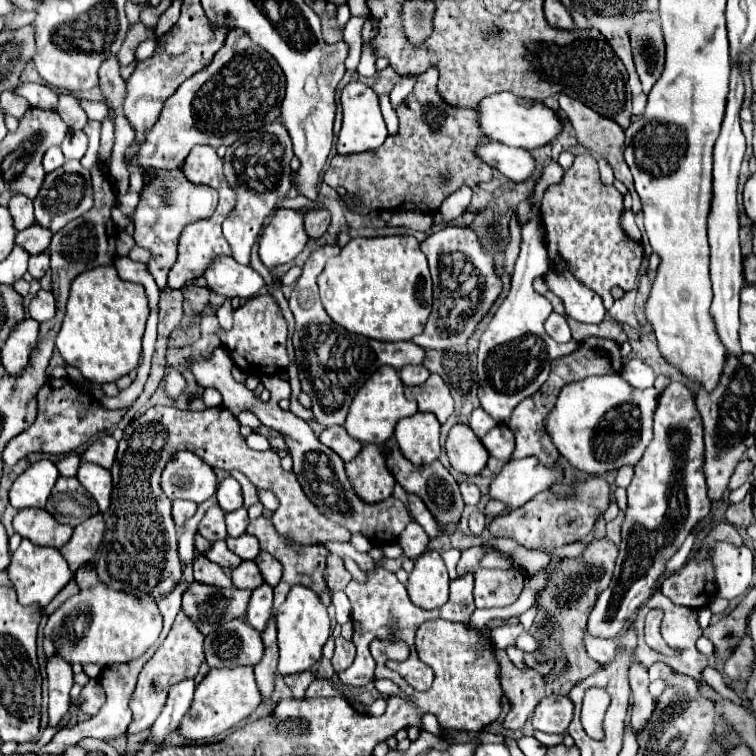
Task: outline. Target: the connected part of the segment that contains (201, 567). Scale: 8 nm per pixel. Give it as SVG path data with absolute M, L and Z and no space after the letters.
M198 556L194 560L194 580L202 584L210 584L216 588L230 588L232 580L230 576L214 562L210 562L206 556Z

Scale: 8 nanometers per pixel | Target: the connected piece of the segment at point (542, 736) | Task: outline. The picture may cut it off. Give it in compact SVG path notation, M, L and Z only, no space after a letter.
M537 731L534 734L534 737L538 741L540 741L542 744L549 747L549 746L553 746L553 745L562 743L564 737L567 734L568 734L567 732L565 732L563 734L547 734L547 733L541 732L541 731Z

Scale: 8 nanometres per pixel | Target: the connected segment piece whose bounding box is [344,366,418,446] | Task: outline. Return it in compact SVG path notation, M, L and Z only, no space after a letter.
M382 366L380 370L376 370L368 378L368 382L354 396L344 428L352 438L356 438L360 442L370 442L370 444L384 446L390 440L390 436L394 434L396 422L400 418L412 416L416 412L418 412L416 402L406 400L406 396L404 396L404 384L402 384L398 372L392 366Z

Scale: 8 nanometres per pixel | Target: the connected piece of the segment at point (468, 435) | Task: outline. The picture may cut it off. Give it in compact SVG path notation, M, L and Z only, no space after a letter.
M468 424L452 426L446 438L446 452L452 468L466 476L480 474L488 462L488 450Z

